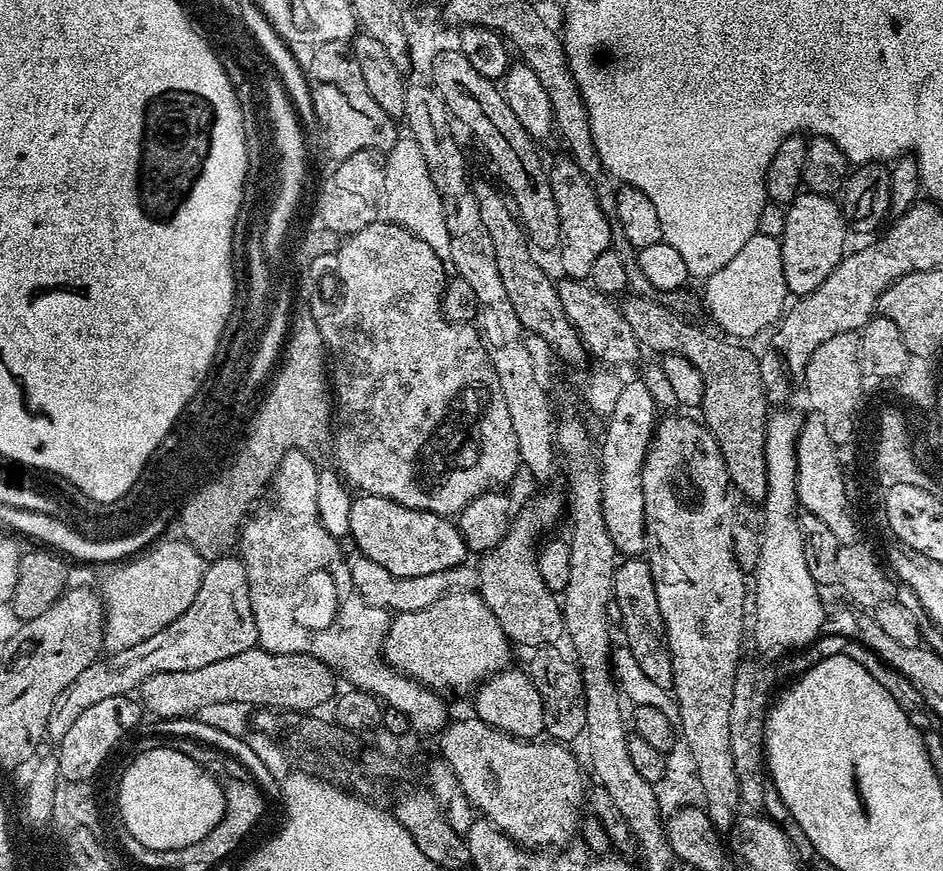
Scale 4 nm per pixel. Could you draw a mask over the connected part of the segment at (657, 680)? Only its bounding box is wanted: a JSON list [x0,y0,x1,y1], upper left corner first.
[612,558,672,688]

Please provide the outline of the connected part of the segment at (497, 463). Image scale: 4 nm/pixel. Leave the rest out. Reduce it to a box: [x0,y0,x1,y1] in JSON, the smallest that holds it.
[318,224,522,518]

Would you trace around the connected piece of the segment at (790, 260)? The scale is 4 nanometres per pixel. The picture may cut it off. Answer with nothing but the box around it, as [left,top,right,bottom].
[778,191,850,298]

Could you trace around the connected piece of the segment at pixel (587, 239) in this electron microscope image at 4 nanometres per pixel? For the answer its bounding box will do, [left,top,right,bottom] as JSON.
[547,158,610,280]

